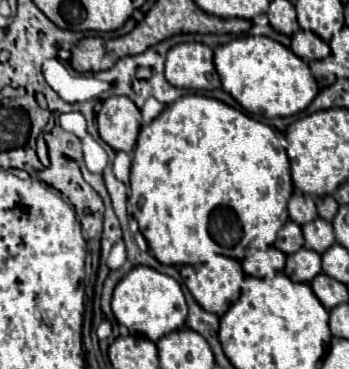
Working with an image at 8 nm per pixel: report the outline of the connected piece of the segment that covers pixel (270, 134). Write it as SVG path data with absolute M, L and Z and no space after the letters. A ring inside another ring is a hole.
M186 94L186 96L182 96L182 98L178 98L176 102L172 102L172 104L168 104L166 108L164 108L164 112L158 116L158 118L154 118L150 124L146 124L146 126L142 126L142 130L140 130L140 134L138 134L138 142L136 142L136 150L134 150L134 160L132 160L132 172L130 172L130 187L129 187L129 197L127 203L127 211L130 212L129 217L129 227L130 227L130 218L134 218L136 220L136 224L138 224L138 230L140 230L140 234L142 234L142 238L146 240L146 244L148 244L148 249L152 250L149 254L146 253L146 261L145 264L149 262L149 266L155 268L156 263L160 263L162 265L172 265L172 266L196 266L198 262L200 262L200 256L204 256L204 254L208 254L208 252L216 252L216 254L222 254L222 256L230 256L230 258L236 258L236 260L242 260L242 254L246 252L246 250L252 250L252 248L260 248L260 251L255 251L247 255L242 261L242 270L244 270L244 278L246 276L252 276L252 278L266 278L266 276L270 276L270 274L274 274L274 272L284 272L284 267L286 263L286 255L278 250L276 247L272 246L274 244L274 240L276 240L276 234L278 234L278 230L280 230L280 226L284 226L284 222L288 222L288 208L286 208L286 204L288 204L288 198L293 194L294 186L292 186L292 178L290 178L290 162L288 162L288 154L285 148L285 134L279 132L275 128L270 128L270 126L266 126L266 124L262 124L262 122L258 122L258 120L254 120L254 118L250 118L250 116L246 116L244 112L240 112L240 110L236 110L236 108L232 108L232 106L228 106L228 104L224 104L224 102L220 102L220 100L216 100L216 98L208 98L208 96L202 96L202 94Z

